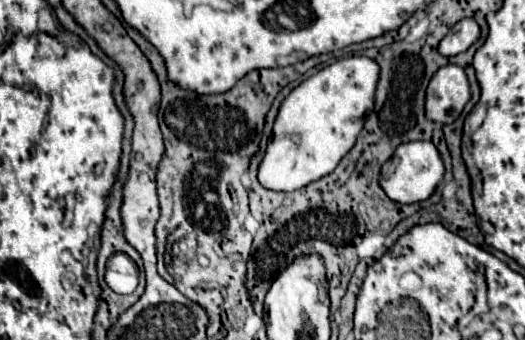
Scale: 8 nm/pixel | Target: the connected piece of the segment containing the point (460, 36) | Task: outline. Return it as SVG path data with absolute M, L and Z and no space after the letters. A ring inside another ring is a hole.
M460 19L448 33L446 37L440 41L438 51L444 57L452 57L458 53L464 53L476 39L480 37L480 27L474 19Z

